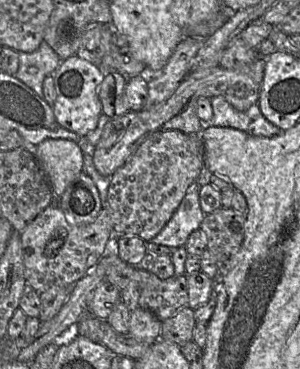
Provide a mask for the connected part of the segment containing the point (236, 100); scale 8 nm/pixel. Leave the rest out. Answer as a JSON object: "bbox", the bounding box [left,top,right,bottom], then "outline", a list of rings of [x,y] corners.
{"bbox":[93,58,265,176],"outline":[[[259,58],[252,64],[239,69],[226,69],[218,65],[214,68],[190,73],[179,84],[174,93],[165,101],[149,110],[127,111],[111,118],[104,127],[102,136],[95,146],[93,163],[102,176],[111,176],[137,150],[151,134],[164,130],[179,130],[186,134],[201,133],[203,123],[196,114],[197,99],[200,97],[224,97],[236,110],[246,111],[257,104],[264,77],[265,59]]]}

